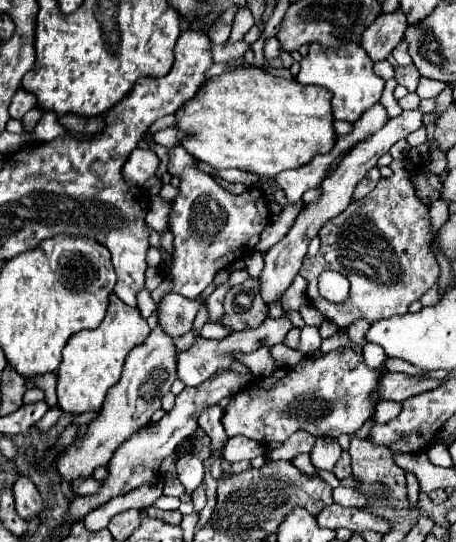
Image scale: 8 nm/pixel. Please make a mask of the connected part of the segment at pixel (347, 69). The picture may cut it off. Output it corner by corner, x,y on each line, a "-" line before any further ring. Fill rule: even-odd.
311,43
309,53
301,59
301,71
295,79
303,85
319,85
329,89
333,93
333,117
347,123
357,121
365,109
377,103
385,85
385,81
373,73
373,61
365,55
365,49
359,47
359,43
349,43
349,47
341,47
341,51
321,51
317,43

